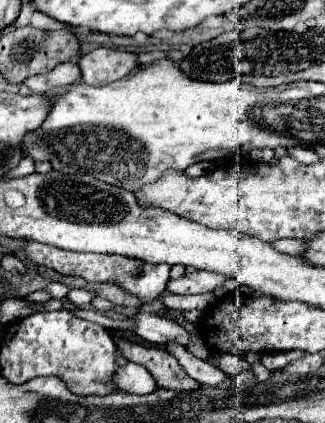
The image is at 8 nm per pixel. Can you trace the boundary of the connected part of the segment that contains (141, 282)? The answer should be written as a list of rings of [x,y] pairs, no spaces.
[[[28,241],[26,243],[26,253],[28,253],[28,259],[38,263],[38,265],[44,265],[48,269],[54,269],[56,273],[60,275],[72,275],[72,277],[82,277],[86,281],[92,281],[92,283],[106,283],[110,279],[116,279],[118,285],[128,291],[128,293],[134,293],[138,295],[142,301],[154,301],[158,299],[162,293],[164,293],[164,285],[168,283],[170,279],[170,265],[166,265],[168,269],[136,269],[138,263],[144,263],[144,261],[138,261],[138,259],[126,259],[122,255],[96,255],[96,253],[76,253],[76,251],[64,251],[64,249],[56,249],[56,247],[50,247],[50,245],[40,245],[40,243],[34,243],[34,241]]]

